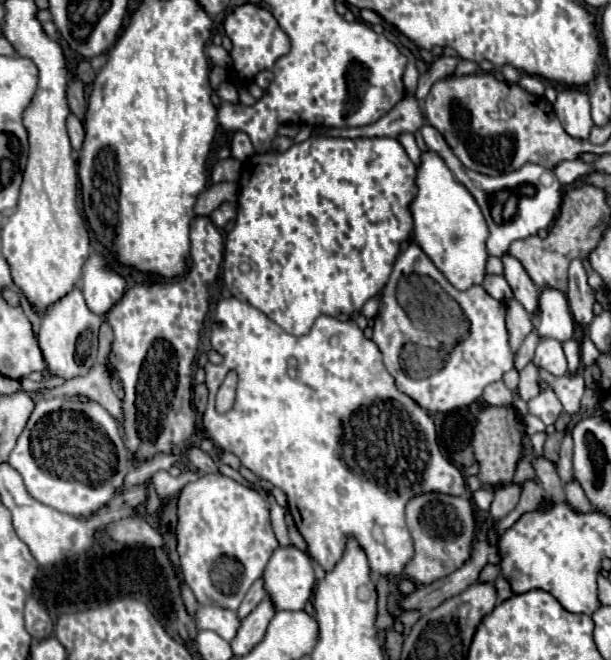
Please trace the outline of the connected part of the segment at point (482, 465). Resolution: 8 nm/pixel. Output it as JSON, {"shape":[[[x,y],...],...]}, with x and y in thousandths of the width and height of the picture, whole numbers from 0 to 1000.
{"shape":[[[840,614],[820,617],[794,617],[784,626],[784,638],[774,659],[774,683],[784,702],[784,729],[794,735],[833,735],[840,729],[846,702],[856,695],[856,662],[859,662],[859,641]]]}

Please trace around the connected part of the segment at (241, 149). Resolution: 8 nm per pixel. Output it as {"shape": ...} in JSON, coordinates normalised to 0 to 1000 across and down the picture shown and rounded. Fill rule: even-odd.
{"shape":[[[388,198],[381,208],[381,217],[378,217],[378,232],[391,244],[401,244],[404,238],[411,238],[414,235],[414,217],[411,217],[408,205],[401,205],[398,198]]]}

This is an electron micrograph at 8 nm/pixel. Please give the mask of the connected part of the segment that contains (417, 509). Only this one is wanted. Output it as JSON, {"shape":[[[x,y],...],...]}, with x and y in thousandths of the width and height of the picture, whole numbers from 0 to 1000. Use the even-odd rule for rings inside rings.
{"shape":[[[689,747],[669,756],[663,768],[663,780],[666,780],[669,808],[676,814],[679,841],[663,856],[660,868],[673,874],[679,883],[689,886],[709,883],[712,877],[722,877],[738,865],[751,862],[768,847],[771,826],[781,808],[771,759],[725,747]]]}

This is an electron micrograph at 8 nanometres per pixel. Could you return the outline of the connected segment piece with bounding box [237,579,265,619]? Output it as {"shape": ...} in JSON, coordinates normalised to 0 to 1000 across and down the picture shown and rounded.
{"shape":[[[421,877],[417,883],[414,883],[414,889],[411,889],[411,895],[401,902],[401,908],[398,908],[398,914],[394,914],[394,920],[388,923],[388,935],[391,938],[401,938],[427,911],[434,908],[434,895],[430,895],[430,880],[427,877]]]}

